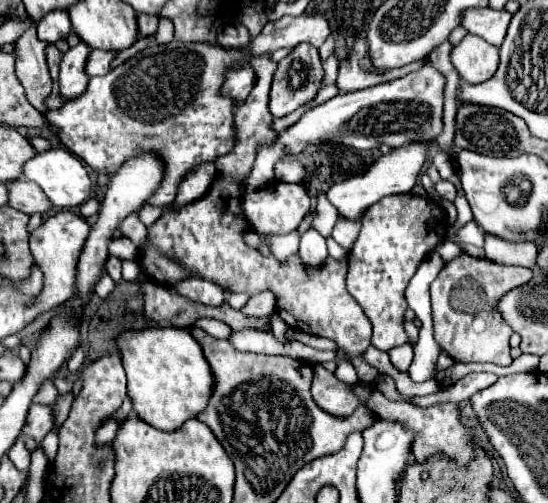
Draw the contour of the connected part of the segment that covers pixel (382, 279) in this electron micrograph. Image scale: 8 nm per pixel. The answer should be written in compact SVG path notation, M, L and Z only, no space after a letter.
M395 195L377 201L363 215L361 233L349 251L347 291L365 309L373 325L373 345L377 349L389 351L391 347L409 343L403 329L403 313L407 309L405 289L419 263L445 237L445 223L437 213L443 213L443 209L427 197Z

